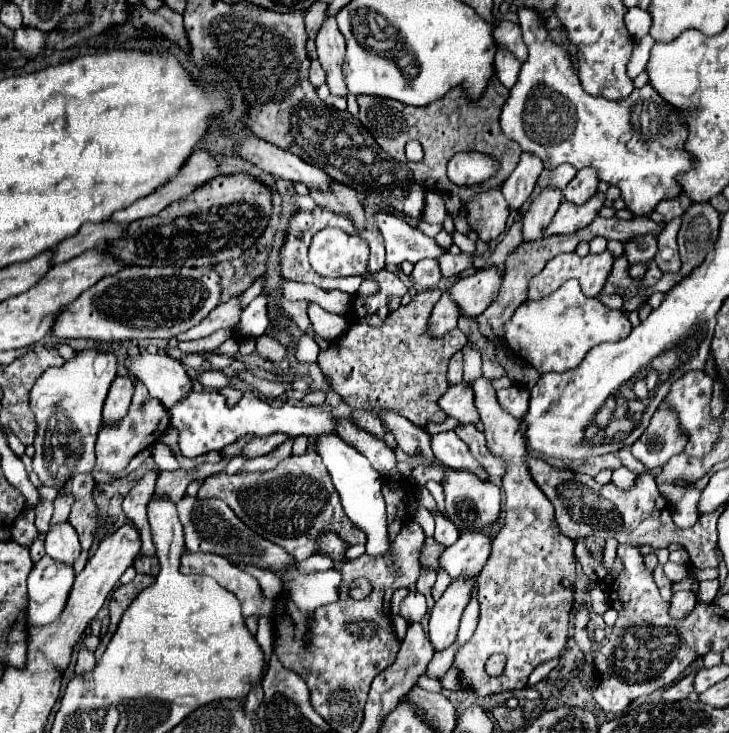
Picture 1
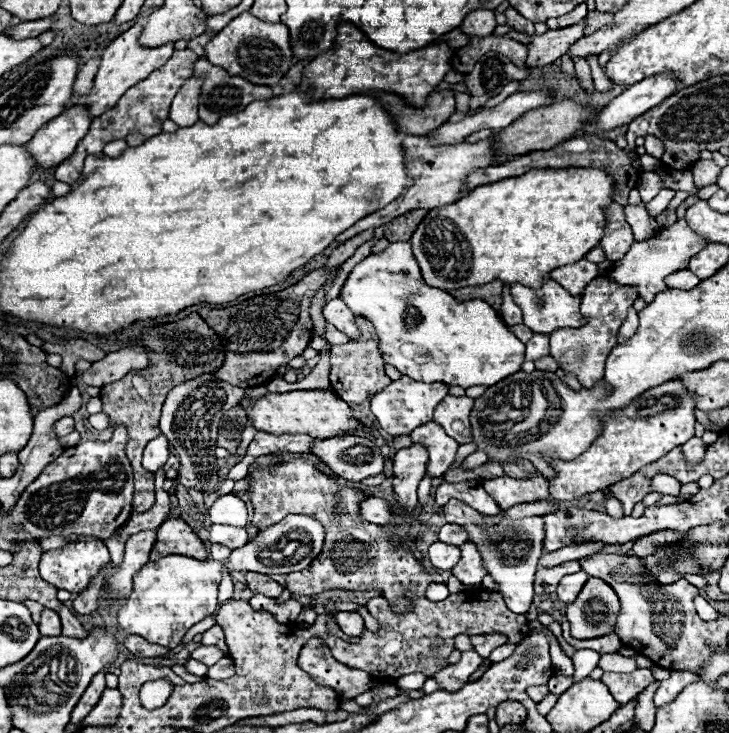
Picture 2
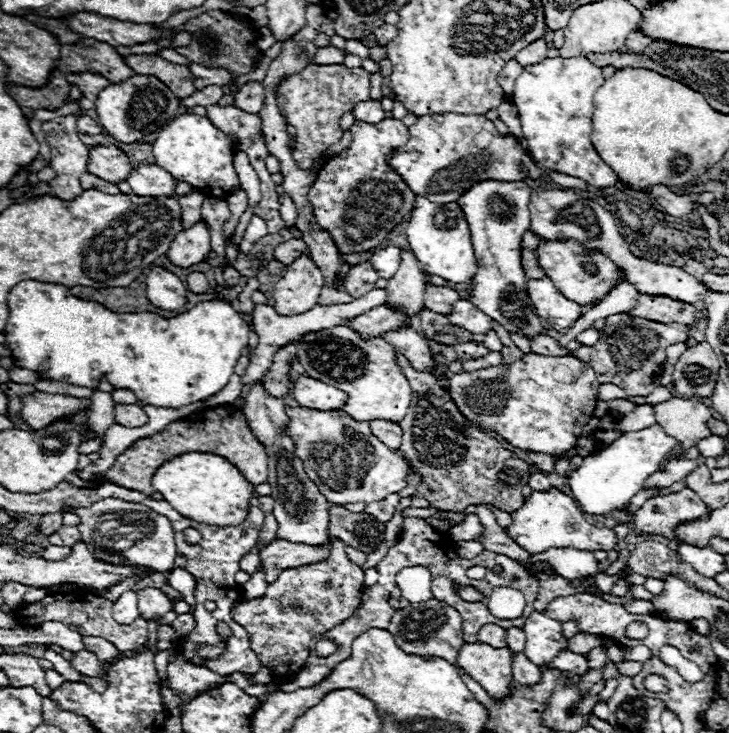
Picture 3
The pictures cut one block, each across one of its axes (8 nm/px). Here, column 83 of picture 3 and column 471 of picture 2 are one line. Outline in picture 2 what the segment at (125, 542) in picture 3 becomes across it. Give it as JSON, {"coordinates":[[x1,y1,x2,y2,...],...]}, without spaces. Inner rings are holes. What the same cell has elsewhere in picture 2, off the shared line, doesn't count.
{"coordinates":[[450,500,444,506,444,514,446,514,448,524,464,526,472,534,472,542,482,546,482,532,480,532,480,528,476,528,476,522,482,518,482,514,478,514,474,508,470,508,470,506,466,506,464,502,458,502,458,500]]}

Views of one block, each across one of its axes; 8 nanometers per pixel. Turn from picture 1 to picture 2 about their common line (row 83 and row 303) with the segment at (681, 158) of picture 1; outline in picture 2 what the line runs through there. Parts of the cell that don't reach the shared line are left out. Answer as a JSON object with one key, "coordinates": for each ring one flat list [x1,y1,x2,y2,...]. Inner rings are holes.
{"coordinates":[[548,278,542,288,532,290,526,288,522,284,514,284,512,286,512,296,514,302,522,308,524,312,524,324,538,334,550,334,558,328,580,328,584,326,584,316,580,314,580,296,570,296,558,282,554,282,552,278]]}

